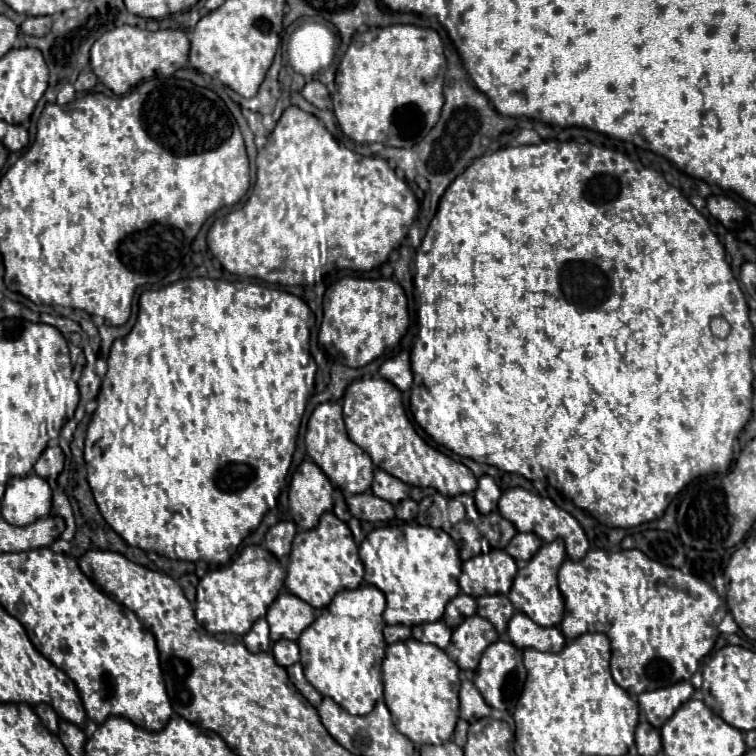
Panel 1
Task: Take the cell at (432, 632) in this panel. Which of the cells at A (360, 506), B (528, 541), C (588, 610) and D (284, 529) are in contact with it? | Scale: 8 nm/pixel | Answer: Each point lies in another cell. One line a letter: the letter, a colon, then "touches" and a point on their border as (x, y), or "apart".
A: apart
B: apart
C: apart
D: apart

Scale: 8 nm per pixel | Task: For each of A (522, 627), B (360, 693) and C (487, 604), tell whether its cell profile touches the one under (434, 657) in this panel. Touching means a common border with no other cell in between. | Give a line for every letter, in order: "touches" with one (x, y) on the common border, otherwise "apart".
A: apart
B: touches (381, 673)
C: apart

